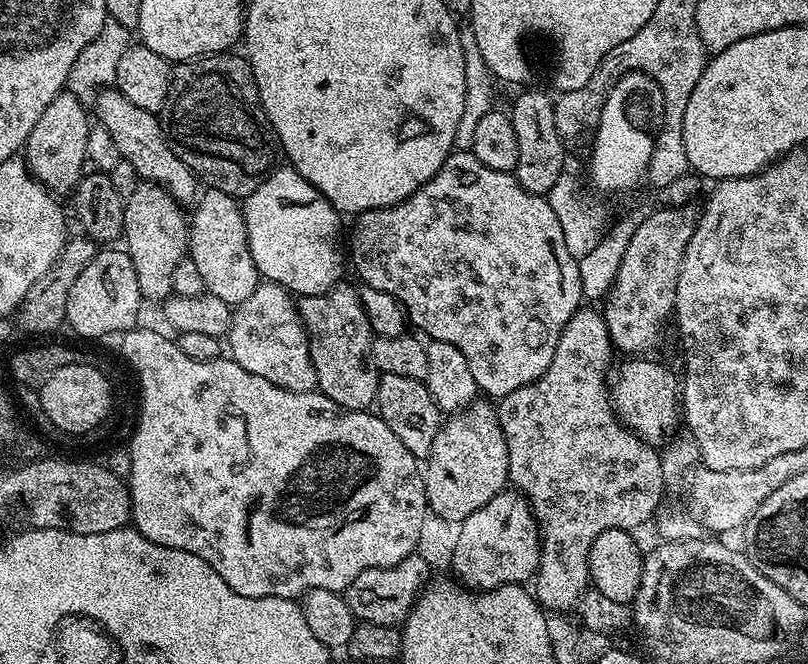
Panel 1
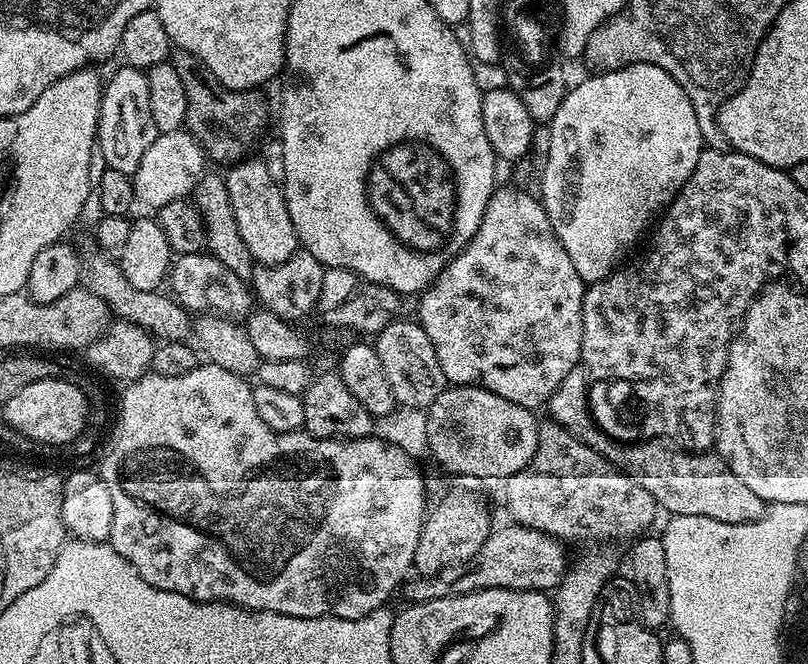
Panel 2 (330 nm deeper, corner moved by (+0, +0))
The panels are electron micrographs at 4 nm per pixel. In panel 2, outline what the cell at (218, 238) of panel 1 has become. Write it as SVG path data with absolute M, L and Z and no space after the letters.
M245 158L238 164L231 165L224 176L224 185L230 194L230 206L234 210L234 218L238 222L238 234L242 234L242 242L246 242L246 250L250 250L253 261L257 265L281 264L298 251L298 241L294 222L290 222L290 210L284 201L284 190L279 179L272 177L272 172L257 158Z

